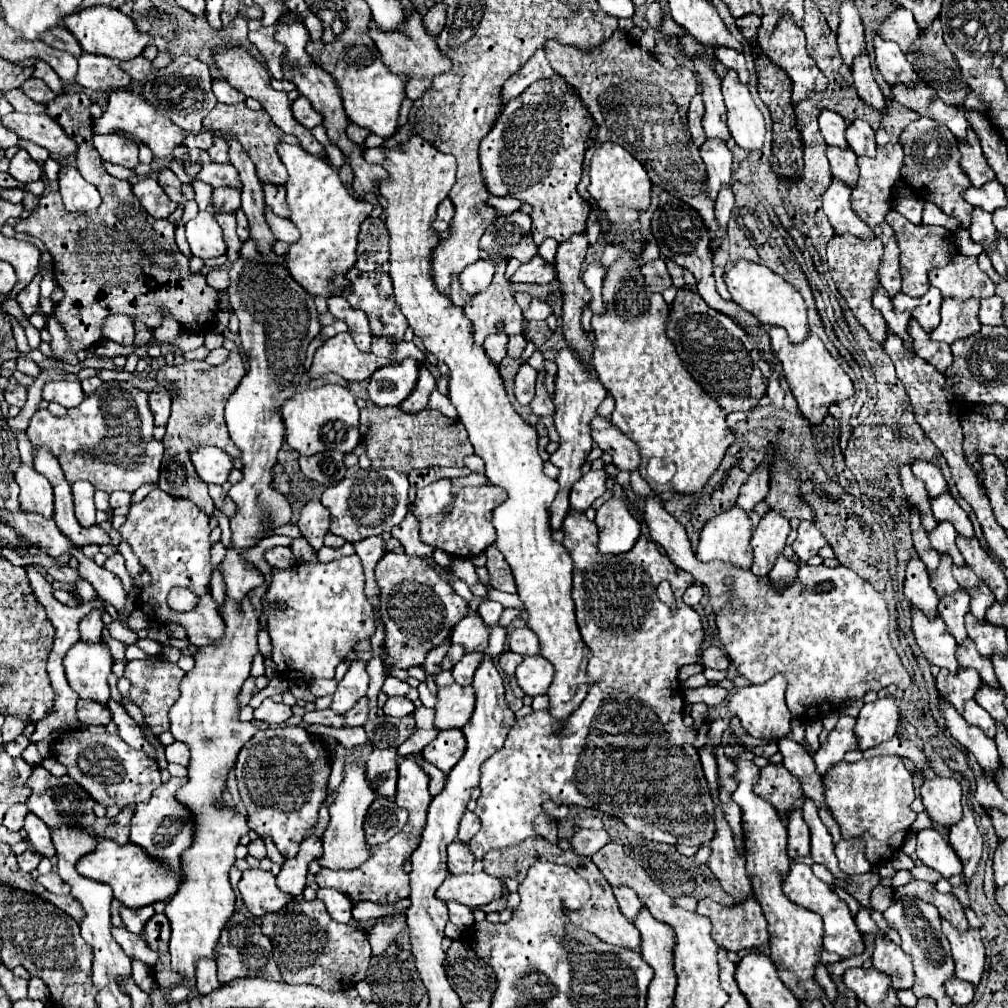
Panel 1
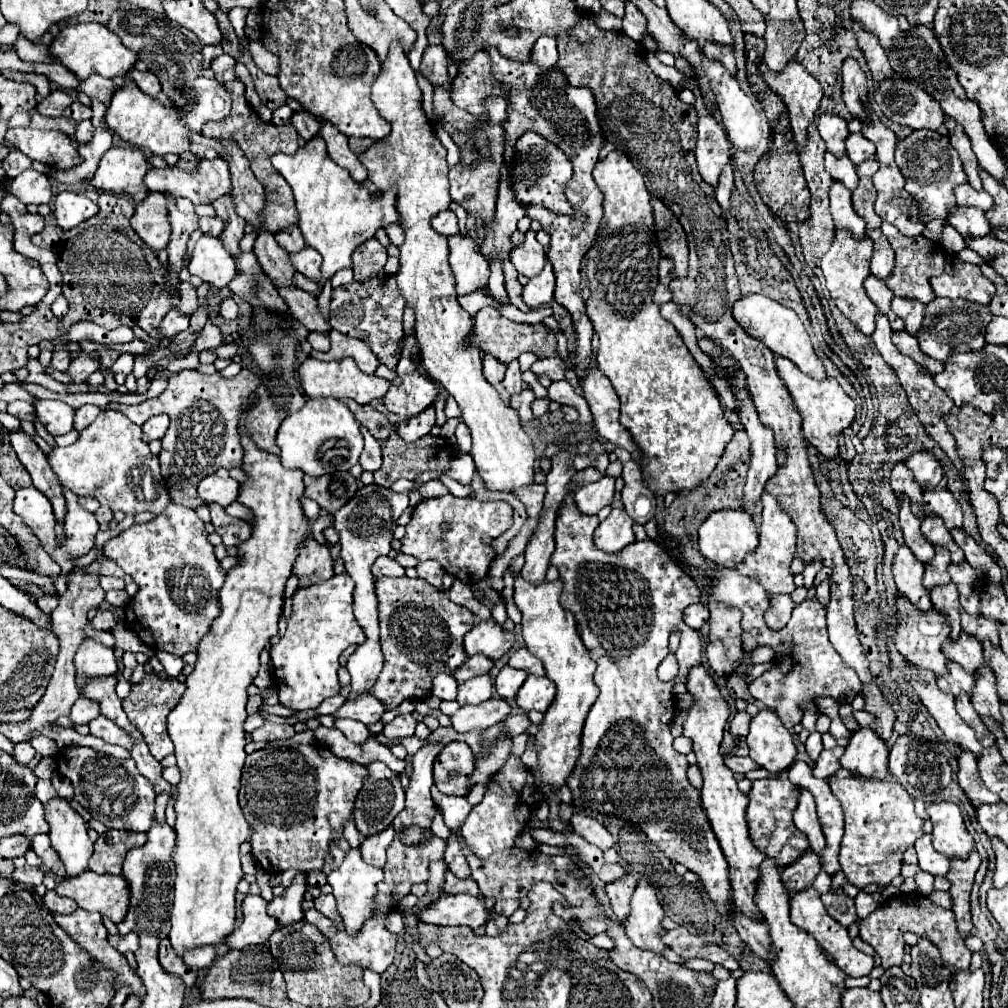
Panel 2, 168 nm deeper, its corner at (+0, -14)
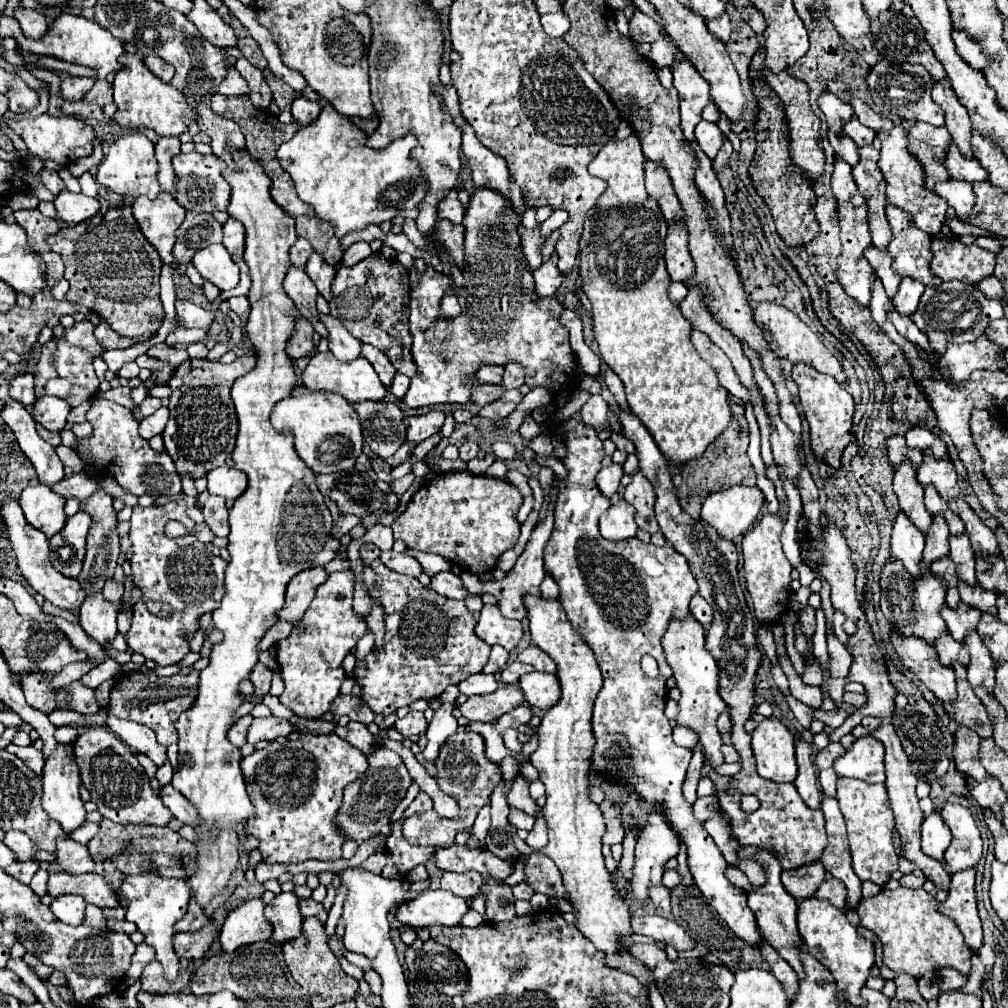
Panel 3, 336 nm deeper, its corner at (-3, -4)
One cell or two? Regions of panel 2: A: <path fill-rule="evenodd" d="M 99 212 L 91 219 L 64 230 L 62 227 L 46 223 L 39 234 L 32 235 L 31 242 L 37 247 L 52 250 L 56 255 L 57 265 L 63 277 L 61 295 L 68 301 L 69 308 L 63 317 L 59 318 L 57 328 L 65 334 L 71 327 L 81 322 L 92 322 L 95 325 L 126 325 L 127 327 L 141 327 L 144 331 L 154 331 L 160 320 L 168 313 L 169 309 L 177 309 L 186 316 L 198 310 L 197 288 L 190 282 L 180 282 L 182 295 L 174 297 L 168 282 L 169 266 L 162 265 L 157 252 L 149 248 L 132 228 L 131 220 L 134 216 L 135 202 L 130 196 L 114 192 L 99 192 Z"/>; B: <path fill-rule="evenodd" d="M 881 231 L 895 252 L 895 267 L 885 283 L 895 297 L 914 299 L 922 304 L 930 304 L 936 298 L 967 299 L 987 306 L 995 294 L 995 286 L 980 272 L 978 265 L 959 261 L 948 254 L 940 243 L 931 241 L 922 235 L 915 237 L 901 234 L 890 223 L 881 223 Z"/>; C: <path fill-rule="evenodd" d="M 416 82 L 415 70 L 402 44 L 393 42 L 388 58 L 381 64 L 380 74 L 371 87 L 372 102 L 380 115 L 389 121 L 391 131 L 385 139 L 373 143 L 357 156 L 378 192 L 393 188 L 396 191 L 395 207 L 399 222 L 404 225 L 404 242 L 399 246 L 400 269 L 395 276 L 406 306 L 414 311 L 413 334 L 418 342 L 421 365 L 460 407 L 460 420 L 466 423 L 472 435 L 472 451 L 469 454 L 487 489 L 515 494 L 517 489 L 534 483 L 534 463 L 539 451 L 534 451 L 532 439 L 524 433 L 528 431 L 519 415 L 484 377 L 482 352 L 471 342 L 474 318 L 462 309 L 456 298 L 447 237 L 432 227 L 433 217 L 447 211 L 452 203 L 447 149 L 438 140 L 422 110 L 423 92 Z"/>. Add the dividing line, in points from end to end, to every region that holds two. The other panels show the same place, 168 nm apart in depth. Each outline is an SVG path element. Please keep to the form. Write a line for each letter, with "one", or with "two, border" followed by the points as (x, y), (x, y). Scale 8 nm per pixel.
A: one
B: two, border (948, 257), (940, 274), (933, 276), (929, 280), (929, 285), (936, 296)
C: one

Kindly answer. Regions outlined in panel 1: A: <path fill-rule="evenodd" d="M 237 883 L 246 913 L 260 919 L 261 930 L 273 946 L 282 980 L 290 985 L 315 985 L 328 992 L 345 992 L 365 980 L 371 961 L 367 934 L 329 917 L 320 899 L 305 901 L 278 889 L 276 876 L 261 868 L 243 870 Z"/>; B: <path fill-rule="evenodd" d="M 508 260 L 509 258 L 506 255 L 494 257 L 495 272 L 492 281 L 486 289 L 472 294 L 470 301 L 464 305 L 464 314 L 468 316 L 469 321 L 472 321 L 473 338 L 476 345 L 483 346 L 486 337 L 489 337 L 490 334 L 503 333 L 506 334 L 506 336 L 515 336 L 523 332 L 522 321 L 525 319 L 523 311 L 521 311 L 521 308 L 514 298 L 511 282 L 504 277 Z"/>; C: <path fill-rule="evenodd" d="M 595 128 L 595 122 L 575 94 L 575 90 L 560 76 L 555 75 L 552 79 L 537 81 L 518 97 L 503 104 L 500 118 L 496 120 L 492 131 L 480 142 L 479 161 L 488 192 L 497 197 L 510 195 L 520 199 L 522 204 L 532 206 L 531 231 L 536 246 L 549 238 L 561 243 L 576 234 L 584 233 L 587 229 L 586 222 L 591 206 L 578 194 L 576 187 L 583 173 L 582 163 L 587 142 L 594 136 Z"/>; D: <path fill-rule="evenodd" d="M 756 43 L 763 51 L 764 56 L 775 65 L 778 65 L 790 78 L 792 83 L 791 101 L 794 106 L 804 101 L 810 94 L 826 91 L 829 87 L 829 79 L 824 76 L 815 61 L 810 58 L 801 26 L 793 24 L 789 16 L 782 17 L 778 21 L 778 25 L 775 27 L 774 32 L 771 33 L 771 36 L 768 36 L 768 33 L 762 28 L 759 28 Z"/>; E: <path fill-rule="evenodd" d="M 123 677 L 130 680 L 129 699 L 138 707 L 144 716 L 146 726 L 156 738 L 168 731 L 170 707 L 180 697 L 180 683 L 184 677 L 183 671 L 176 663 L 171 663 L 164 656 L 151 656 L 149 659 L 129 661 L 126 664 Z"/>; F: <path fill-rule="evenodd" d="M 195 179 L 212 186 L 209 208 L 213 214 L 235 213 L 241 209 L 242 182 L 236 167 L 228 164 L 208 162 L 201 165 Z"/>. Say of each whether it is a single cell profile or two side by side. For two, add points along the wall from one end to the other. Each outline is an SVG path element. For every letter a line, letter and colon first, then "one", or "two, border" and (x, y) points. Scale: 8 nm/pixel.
A: two, border (292, 898), (277, 911), (268, 912), (260, 919)
B: one
C: one
D: one
E: one
F: two, border (213, 190), (219, 186), (234, 187), (240, 190)

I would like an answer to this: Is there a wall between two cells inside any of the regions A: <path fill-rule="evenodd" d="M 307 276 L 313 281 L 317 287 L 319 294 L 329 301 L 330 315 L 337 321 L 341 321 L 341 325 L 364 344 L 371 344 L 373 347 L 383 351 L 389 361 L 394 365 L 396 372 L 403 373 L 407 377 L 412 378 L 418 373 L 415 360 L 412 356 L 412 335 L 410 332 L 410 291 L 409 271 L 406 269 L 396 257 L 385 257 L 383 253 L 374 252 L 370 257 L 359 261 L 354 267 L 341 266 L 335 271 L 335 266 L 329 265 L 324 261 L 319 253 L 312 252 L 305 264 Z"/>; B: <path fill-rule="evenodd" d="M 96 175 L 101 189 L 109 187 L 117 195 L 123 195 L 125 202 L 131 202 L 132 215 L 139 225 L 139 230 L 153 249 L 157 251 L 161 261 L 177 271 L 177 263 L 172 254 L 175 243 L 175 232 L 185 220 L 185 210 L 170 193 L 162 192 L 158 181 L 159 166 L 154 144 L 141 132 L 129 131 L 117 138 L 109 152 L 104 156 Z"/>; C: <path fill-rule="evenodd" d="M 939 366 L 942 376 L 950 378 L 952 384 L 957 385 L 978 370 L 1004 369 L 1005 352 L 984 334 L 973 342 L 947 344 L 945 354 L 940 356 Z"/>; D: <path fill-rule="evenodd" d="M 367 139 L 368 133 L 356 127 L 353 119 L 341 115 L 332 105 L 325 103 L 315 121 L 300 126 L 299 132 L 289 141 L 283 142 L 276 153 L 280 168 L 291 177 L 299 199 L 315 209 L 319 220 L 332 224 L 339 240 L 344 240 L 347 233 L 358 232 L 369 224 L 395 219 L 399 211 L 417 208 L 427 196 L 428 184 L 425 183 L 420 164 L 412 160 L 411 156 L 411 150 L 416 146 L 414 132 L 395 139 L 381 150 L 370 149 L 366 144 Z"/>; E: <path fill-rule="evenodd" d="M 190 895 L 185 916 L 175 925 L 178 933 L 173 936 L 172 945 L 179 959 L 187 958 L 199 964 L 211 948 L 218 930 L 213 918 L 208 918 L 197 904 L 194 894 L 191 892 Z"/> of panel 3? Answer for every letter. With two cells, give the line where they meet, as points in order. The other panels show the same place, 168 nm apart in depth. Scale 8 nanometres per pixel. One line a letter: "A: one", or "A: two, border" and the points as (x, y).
A: two, border (336, 271), (331, 282), (332, 297), (328, 300)
B: two, border (161, 192), (153, 199), (139, 195), (130, 201)
C: one
D: one
E: two, border (208, 918), (197, 930), (178, 932)

